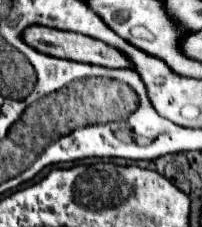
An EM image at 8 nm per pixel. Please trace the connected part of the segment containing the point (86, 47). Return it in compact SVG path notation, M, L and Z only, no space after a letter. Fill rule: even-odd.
M32 25L24 31L24 41L36 51L52 57L110 67L110 69L134 69L132 61L122 51L88 35Z

